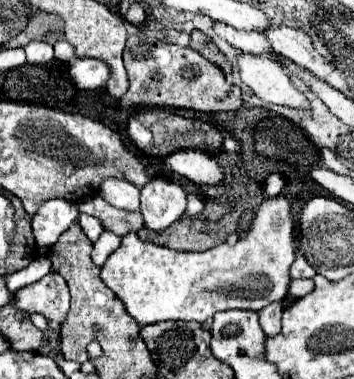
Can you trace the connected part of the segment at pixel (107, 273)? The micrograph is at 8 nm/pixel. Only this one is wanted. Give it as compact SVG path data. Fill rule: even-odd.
M284 196L266 198L256 214L256 220L244 240L238 240L236 246L218 244L206 252L176 252L164 246L156 246L150 242L142 242L136 234L128 234L122 238L122 244L116 252L112 252L102 266L102 282L116 294L116 298L124 304L126 312L140 324L154 324L162 320L196 320L204 322L212 318L216 312L244 308L244 310L262 310L264 306L284 300L290 284L290 266L294 262L294 218L292 206Z

